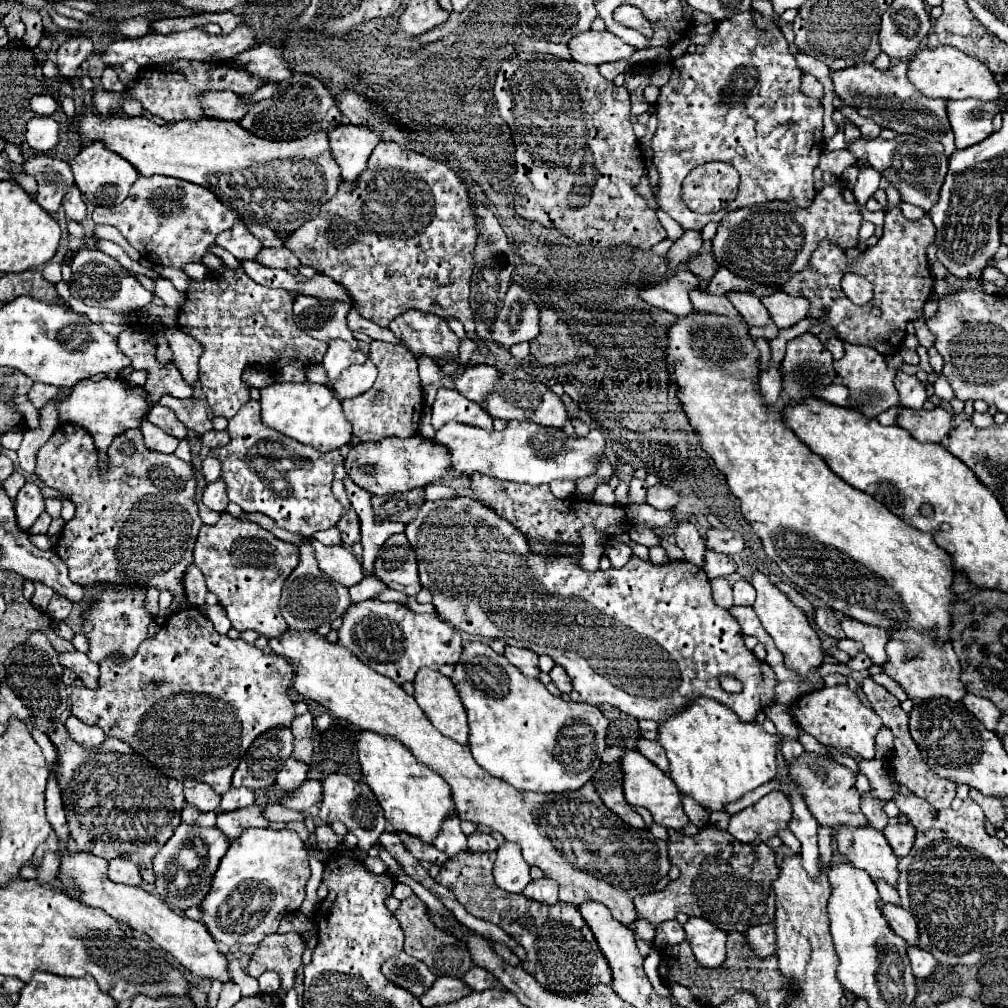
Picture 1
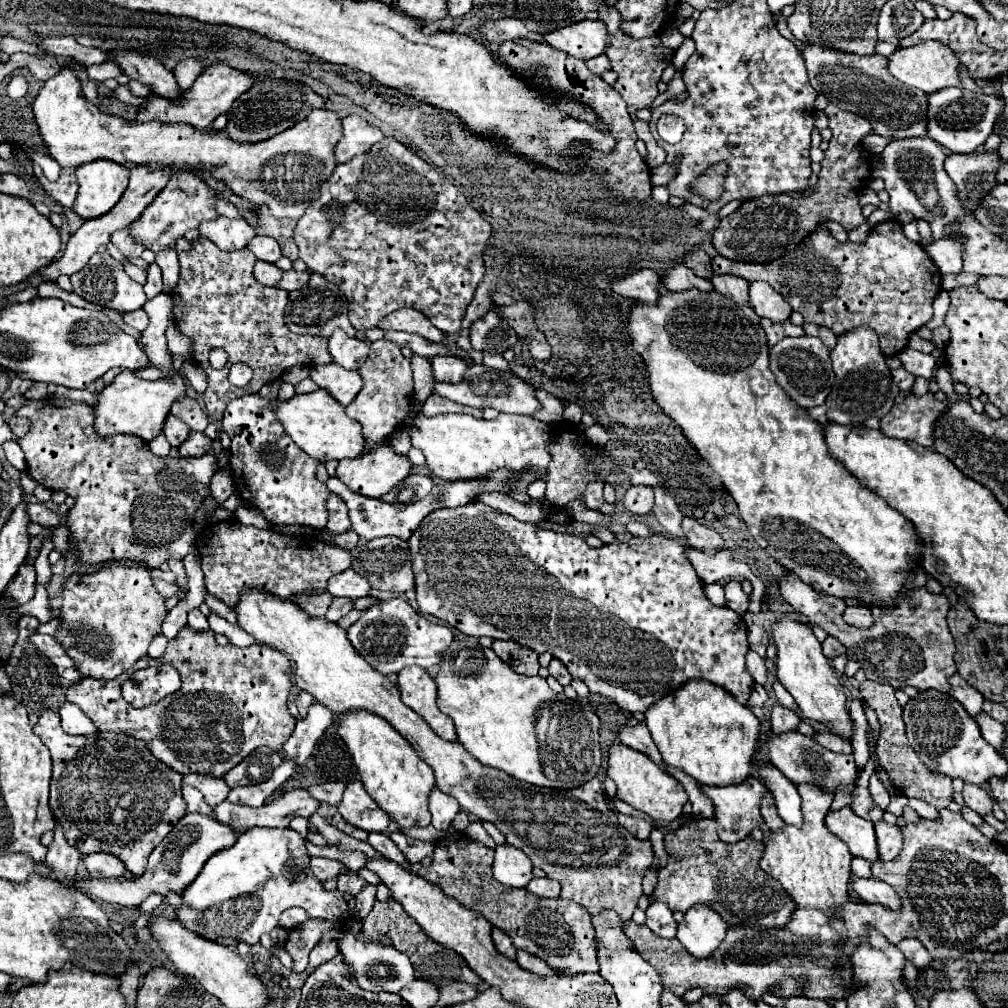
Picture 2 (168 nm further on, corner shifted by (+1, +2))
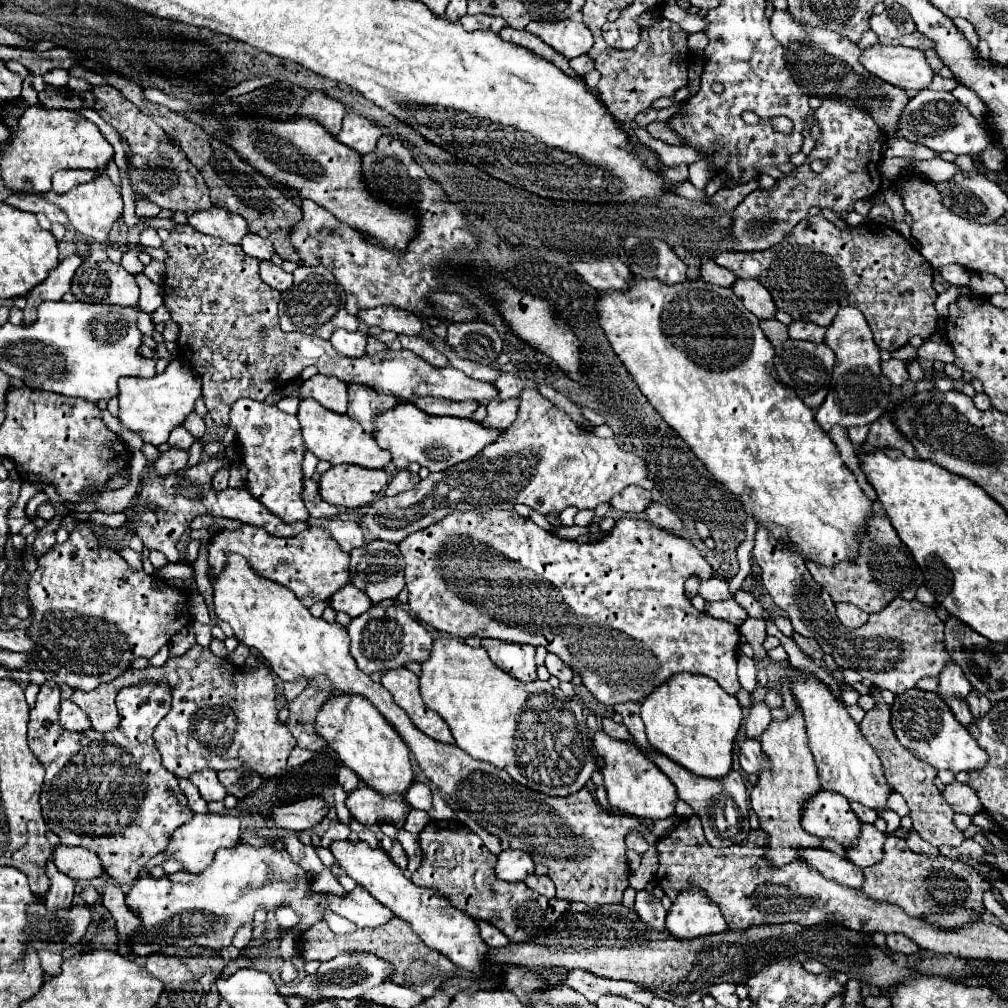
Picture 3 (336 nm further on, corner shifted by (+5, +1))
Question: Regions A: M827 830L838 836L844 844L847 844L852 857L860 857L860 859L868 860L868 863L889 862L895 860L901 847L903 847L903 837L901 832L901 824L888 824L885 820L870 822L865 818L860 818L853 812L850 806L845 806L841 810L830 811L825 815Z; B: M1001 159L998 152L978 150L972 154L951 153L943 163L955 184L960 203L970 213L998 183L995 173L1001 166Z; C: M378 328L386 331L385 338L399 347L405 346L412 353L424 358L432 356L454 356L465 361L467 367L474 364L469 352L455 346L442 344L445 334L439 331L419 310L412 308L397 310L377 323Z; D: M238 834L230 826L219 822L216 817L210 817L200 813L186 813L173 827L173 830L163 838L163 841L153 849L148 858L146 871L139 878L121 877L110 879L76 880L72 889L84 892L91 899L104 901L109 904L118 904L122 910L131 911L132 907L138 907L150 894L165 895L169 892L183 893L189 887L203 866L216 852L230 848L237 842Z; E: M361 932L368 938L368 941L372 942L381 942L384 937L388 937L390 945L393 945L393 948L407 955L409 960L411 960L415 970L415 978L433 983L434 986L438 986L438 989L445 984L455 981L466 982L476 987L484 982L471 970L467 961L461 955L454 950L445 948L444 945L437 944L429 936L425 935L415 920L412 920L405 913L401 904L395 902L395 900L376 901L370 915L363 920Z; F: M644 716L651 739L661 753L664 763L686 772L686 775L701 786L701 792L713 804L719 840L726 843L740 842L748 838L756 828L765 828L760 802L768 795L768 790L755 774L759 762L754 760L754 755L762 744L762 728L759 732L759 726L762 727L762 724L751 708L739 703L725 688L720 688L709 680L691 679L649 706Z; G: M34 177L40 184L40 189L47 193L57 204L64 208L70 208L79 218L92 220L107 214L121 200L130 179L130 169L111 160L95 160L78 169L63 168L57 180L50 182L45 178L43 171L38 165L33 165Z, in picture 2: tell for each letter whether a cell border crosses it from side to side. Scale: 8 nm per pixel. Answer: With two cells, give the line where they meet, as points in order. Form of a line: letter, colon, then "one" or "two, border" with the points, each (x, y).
A: two, border (874, 823), (873, 829), (878, 860)
B: one
C: two, border (386, 332), (388, 330), (401, 330), (415, 333), (440, 343)
D: one
E: one
F: two, border (754, 774), (752, 773), (745, 779), (725, 786), (701, 786)
G: two, border (75, 169), (77, 191), (71, 208)

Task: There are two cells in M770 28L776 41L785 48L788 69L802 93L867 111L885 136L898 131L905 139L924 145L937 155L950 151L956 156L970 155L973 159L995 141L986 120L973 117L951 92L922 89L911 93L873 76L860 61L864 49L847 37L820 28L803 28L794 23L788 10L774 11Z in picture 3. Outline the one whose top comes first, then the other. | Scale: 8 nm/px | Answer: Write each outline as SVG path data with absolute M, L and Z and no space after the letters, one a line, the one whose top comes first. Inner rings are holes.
M788 10L774 11L770 18L770 28L776 41L785 48L788 69L802 93L867 111L885 136L899 130L899 122L913 93L869 73L860 61L864 49L858 44L829 30L803 28L803 25L794 23Z
M931 89L913 93L899 122L898 132L910 142L932 149L937 155L950 151L956 156L970 155L973 159L995 141L986 120L973 117L969 109L957 101L951 92Z

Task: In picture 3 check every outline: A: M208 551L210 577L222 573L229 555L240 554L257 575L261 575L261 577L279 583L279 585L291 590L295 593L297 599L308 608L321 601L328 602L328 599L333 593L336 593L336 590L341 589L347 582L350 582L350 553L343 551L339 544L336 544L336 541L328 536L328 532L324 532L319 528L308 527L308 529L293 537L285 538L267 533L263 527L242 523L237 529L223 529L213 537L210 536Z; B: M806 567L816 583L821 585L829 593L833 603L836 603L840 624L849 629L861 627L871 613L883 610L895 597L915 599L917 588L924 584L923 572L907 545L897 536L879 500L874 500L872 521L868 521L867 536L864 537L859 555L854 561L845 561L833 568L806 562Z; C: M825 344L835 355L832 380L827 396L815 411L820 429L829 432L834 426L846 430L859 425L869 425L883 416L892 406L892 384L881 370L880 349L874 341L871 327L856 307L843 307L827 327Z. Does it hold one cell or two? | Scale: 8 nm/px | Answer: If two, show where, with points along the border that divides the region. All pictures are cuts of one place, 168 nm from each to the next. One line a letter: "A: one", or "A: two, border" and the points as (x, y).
A: one
B: two, border (836, 604), (854, 604), (870, 613)
C: one

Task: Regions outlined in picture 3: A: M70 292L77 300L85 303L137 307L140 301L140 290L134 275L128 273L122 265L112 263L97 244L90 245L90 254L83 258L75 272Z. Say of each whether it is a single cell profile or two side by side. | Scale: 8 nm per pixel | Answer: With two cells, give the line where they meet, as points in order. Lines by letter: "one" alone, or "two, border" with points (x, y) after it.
A: one

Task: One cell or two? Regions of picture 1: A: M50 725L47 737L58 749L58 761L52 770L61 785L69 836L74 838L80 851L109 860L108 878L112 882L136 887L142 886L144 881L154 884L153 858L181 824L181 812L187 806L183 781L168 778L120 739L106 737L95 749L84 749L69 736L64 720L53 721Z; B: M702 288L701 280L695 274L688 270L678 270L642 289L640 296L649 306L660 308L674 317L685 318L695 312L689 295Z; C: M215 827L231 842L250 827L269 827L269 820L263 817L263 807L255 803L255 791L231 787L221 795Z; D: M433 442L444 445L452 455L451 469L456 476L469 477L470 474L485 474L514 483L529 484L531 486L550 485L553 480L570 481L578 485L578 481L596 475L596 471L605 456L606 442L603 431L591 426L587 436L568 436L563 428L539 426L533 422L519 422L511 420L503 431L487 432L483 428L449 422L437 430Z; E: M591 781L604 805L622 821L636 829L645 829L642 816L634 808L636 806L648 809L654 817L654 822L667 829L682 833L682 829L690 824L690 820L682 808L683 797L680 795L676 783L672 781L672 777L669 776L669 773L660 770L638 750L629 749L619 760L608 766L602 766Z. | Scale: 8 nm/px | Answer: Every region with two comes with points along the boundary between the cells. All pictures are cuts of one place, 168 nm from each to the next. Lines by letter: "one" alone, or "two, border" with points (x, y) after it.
A: two, border (109, 861), (115, 857), (129, 859), (138, 868), (140, 876), (144, 880)
B: one
C: two, border (254, 803), (230, 811), (218, 811)
D: one
E: two, border (620, 759), (622, 793), (633, 807)

